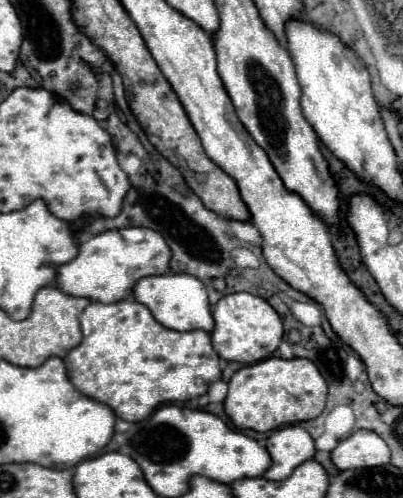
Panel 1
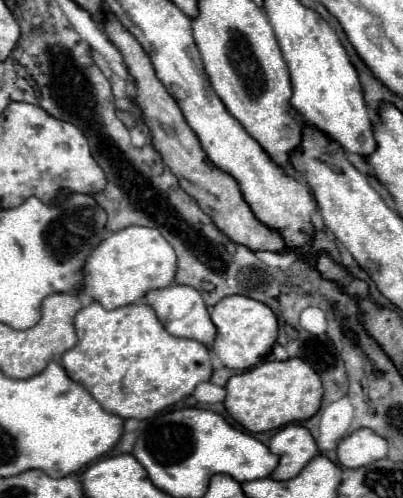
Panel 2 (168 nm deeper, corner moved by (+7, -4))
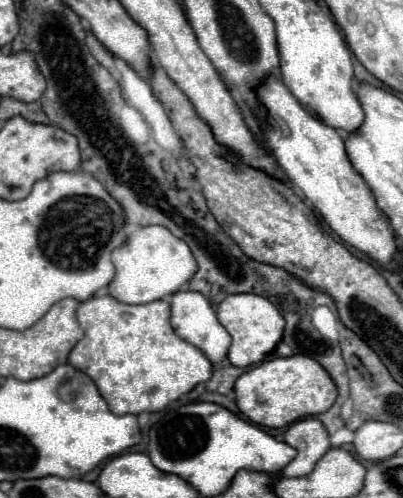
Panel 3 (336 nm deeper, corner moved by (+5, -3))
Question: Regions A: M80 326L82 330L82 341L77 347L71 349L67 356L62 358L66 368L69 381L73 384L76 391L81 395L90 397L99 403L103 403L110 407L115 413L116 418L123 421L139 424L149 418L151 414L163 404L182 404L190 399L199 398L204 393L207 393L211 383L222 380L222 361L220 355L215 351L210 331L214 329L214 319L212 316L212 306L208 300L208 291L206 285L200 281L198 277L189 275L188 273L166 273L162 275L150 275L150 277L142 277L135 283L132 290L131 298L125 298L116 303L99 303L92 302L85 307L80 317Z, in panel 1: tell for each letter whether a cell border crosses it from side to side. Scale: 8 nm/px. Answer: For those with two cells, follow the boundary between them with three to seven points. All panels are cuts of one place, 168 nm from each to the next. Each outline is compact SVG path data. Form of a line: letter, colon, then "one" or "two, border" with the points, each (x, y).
A: two, border (130, 298), (140, 302), (159, 322), (168, 328), (180, 331), (200, 328), (209, 333)

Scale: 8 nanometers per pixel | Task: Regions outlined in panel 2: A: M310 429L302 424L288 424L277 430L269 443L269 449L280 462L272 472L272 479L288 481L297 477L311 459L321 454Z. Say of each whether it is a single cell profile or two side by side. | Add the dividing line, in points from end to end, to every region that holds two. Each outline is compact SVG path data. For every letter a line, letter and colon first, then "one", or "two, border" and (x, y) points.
A: one

